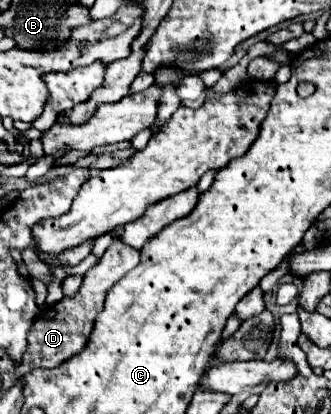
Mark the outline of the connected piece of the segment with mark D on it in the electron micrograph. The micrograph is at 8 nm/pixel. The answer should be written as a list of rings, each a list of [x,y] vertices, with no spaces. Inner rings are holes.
[[[120,237],[114,239],[114,243],[106,249],[100,263],[84,275],[84,281],[82,281],[78,293],[74,297],[66,297],[60,303],[52,305],[54,307],[52,311],[42,311],[38,315],[38,319],[34,321],[34,325],[28,333],[28,349],[26,349],[24,359],[18,367],[18,377],[26,375],[36,367],[58,367],[60,363],[64,363],[72,355],[80,353],[88,341],[92,327],[94,327],[96,315],[104,307],[104,299],[106,299],[108,289],[114,283],[118,283],[118,279],[122,279],[128,271],[132,271],[138,265],[138,261],[140,261],[140,251],[136,251],[134,247],[128,247],[126,243],[120,243]],[[56,307],[72,307],[72,311],[70,309],[56,309]]]

